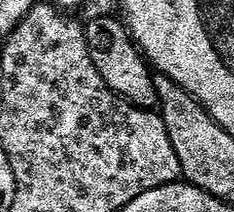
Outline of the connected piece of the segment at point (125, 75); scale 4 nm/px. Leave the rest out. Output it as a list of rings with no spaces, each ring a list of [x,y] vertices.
[[[118,18],[116,19],[95,19],[91,24],[89,22],[86,24],[89,57],[93,57],[93,65],[97,65],[97,73],[101,73],[101,81],[109,85],[114,95],[120,95],[134,107],[158,108],[159,98],[152,68],[141,54],[135,40],[131,38],[131,32]]]

